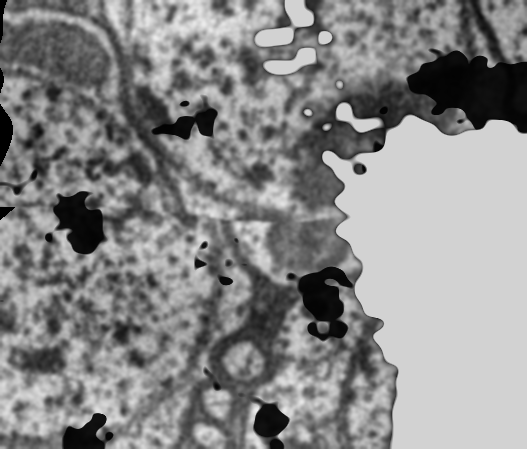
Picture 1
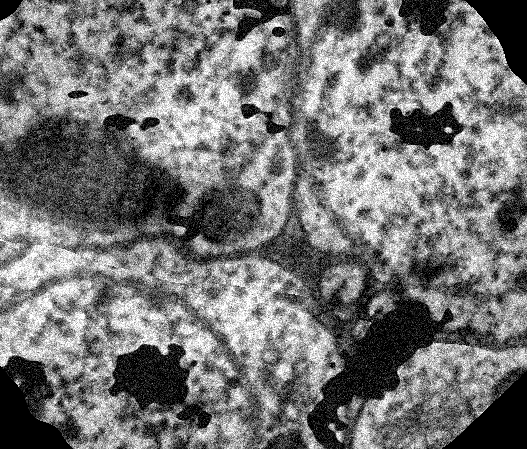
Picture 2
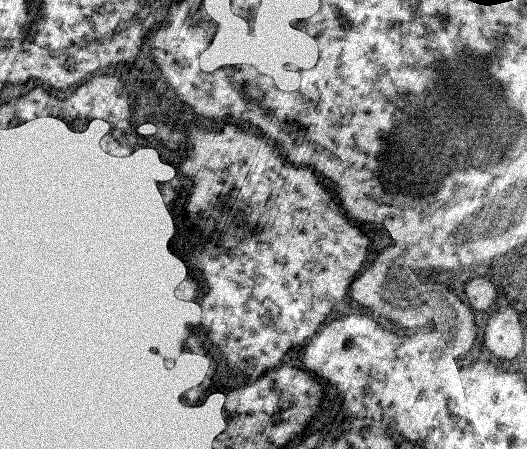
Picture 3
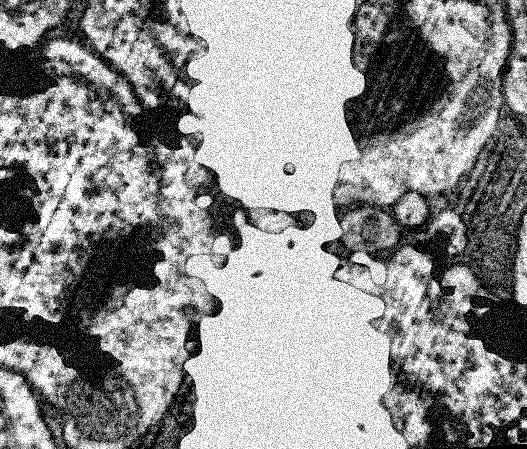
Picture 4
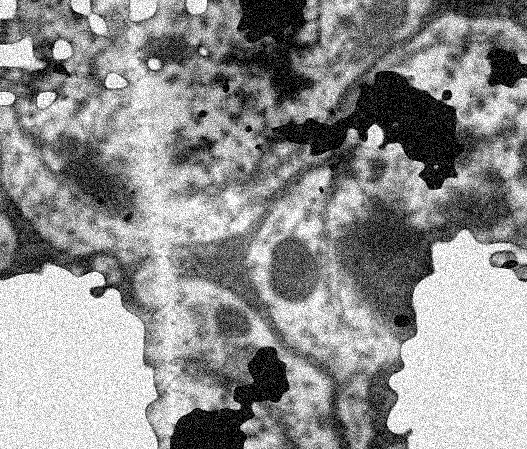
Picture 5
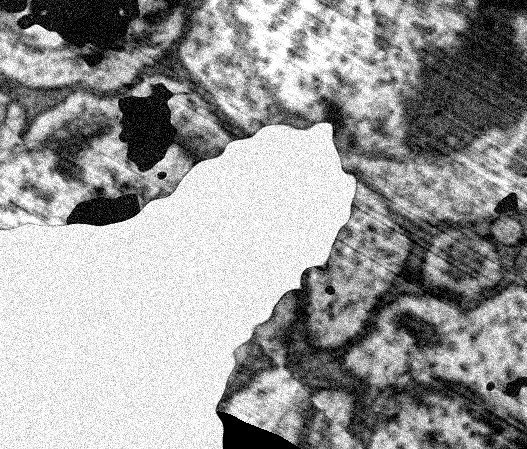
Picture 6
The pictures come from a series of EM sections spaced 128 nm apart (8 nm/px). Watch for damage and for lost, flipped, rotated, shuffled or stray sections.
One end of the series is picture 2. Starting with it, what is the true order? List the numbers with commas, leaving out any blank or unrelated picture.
2, 1, 5, 4, 6, 3

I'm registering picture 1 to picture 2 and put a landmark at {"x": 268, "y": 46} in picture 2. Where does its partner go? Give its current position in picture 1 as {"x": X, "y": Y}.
{"x": 153, "y": 110}

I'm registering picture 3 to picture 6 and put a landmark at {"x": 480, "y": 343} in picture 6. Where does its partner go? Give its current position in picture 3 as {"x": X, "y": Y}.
{"x": 420, "y": 350}

